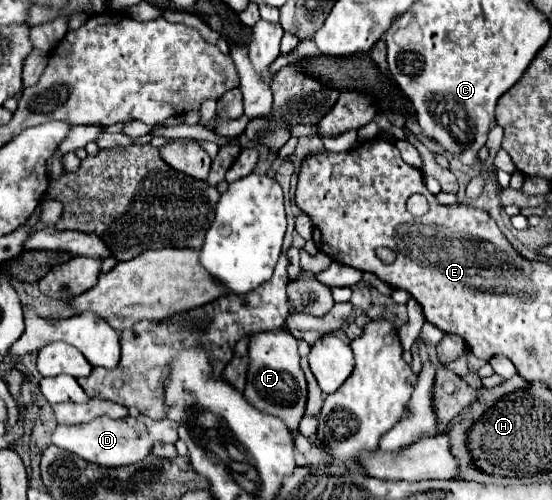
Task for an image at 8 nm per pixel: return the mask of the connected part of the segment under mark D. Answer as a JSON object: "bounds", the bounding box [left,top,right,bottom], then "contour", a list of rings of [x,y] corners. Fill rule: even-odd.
{"bounds":[53,416,177,466],"contour":[[[99,416],[87,424],[75,426],[57,426],[53,432],[53,444],[65,448],[87,462],[95,462],[99,466],[125,466],[143,460],[155,442],[177,442],[177,422],[163,418],[153,420],[147,416],[137,418],[121,418],[113,420],[109,416]]]}

